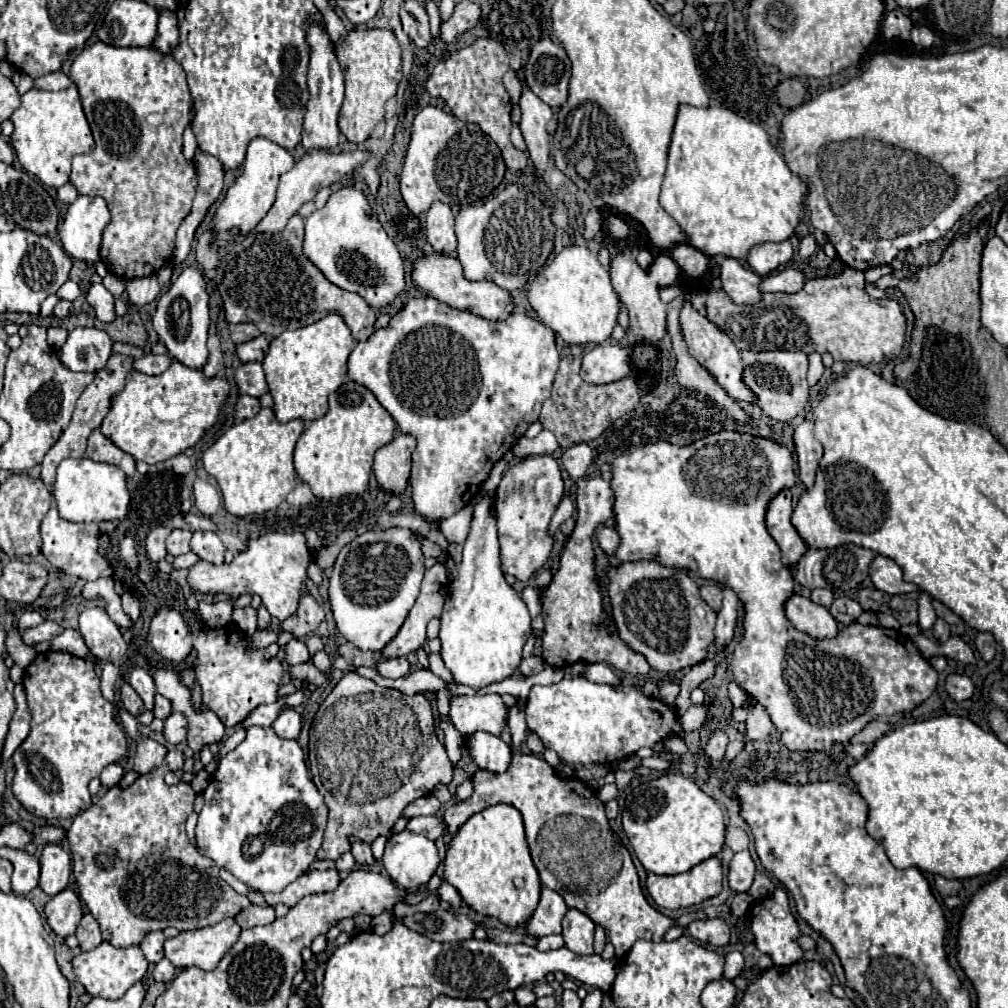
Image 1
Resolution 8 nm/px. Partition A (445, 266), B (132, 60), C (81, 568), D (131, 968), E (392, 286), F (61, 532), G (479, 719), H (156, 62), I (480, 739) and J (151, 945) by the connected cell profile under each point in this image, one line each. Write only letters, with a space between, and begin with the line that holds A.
A
B H
C F
D
E
G
I
J

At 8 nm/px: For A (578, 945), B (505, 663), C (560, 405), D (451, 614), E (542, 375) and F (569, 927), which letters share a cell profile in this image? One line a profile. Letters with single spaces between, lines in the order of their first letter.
A F
B D
C
E

